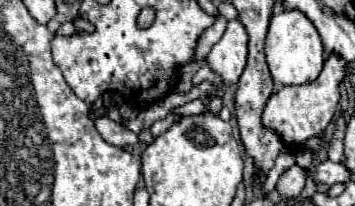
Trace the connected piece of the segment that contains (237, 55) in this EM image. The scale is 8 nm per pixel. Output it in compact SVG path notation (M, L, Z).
M228 21L222 39L212 47L208 65L222 75L224 83L236 83L246 67L248 35L240 21Z

